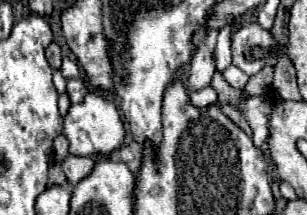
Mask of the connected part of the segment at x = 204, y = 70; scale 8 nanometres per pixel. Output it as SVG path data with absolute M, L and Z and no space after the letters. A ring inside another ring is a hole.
M213 30L206 34L206 38L200 42L200 46L194 50L190 60L190 76L188 76L188 88L200 90L210 84L214 72L216 72L214 53L219 31Z

